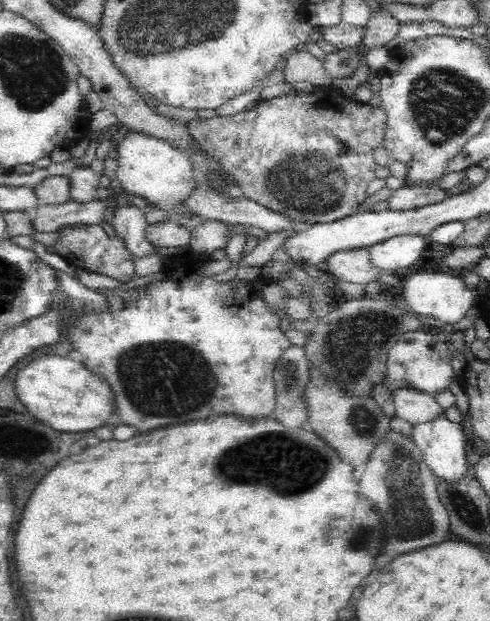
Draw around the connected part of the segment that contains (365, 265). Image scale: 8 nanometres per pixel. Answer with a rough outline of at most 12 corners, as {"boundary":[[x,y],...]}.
{"boundary":[[366,247],[326,257],[330,275],[364,286],[383,280]]}

